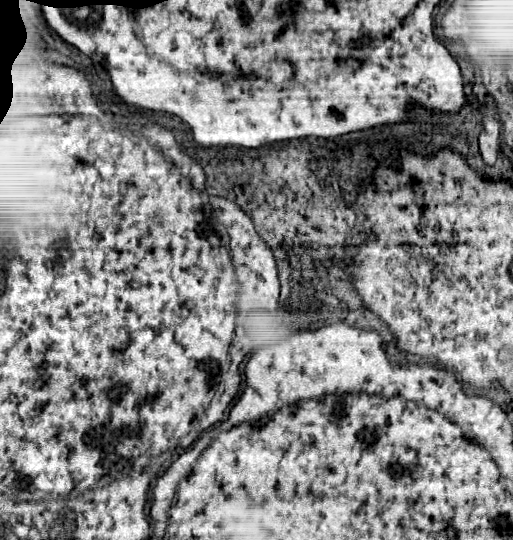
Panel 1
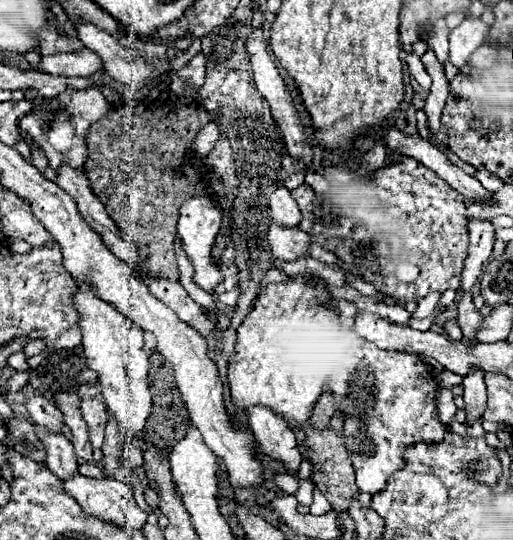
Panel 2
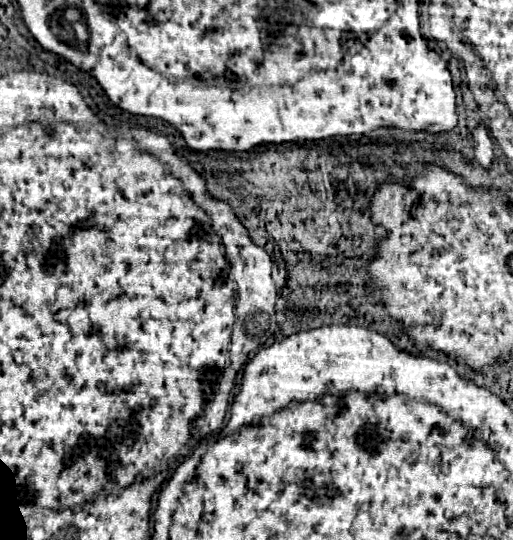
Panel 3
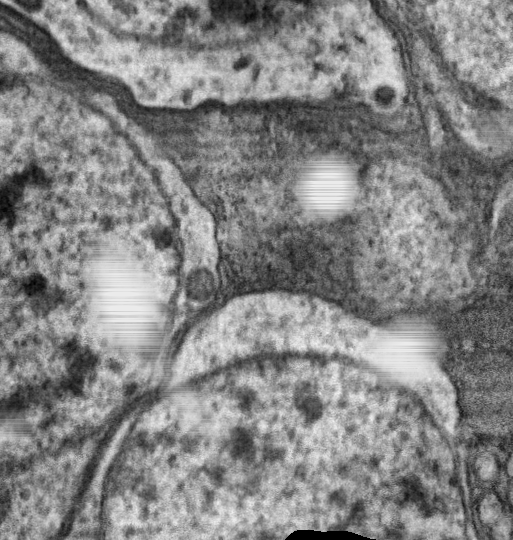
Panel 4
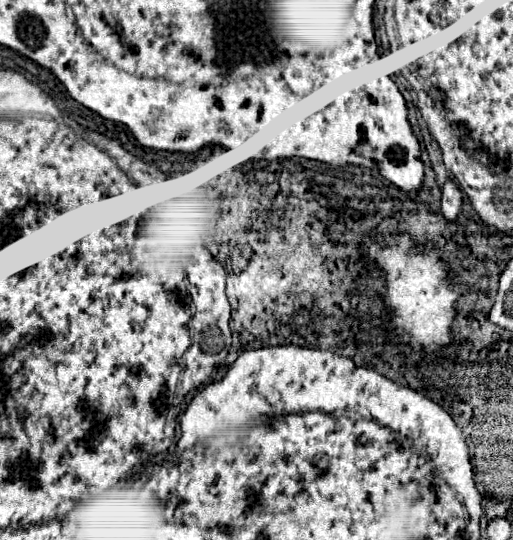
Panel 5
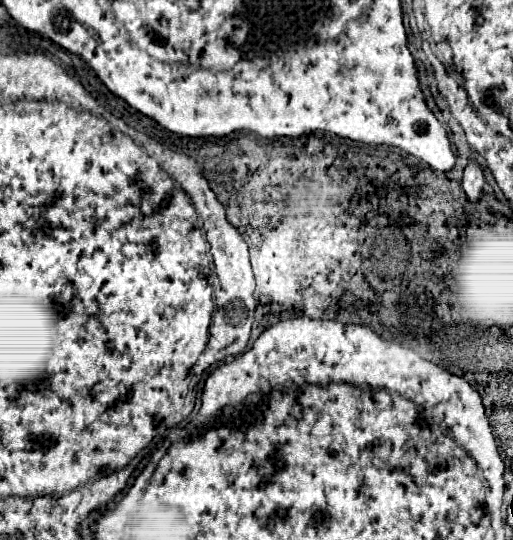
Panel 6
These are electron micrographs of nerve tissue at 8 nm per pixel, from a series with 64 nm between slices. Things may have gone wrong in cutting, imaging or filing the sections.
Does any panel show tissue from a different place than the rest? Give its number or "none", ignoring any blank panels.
2

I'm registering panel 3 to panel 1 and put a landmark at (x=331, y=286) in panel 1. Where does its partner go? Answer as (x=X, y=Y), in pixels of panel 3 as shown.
(x=326, y=285)

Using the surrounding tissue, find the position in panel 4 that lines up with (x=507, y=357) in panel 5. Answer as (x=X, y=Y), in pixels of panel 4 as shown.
(x=497, y=301)

